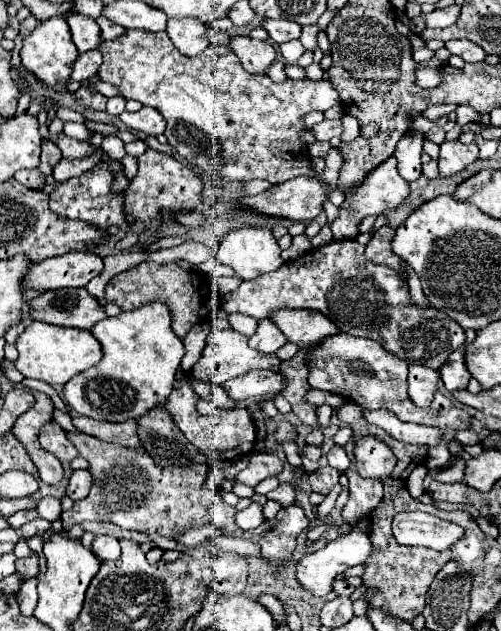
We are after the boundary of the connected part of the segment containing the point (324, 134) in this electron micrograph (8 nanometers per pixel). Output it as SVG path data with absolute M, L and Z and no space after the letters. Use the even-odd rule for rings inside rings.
M318 123L312 127L318 141L330 141L332 137L342 137L342 123Z

